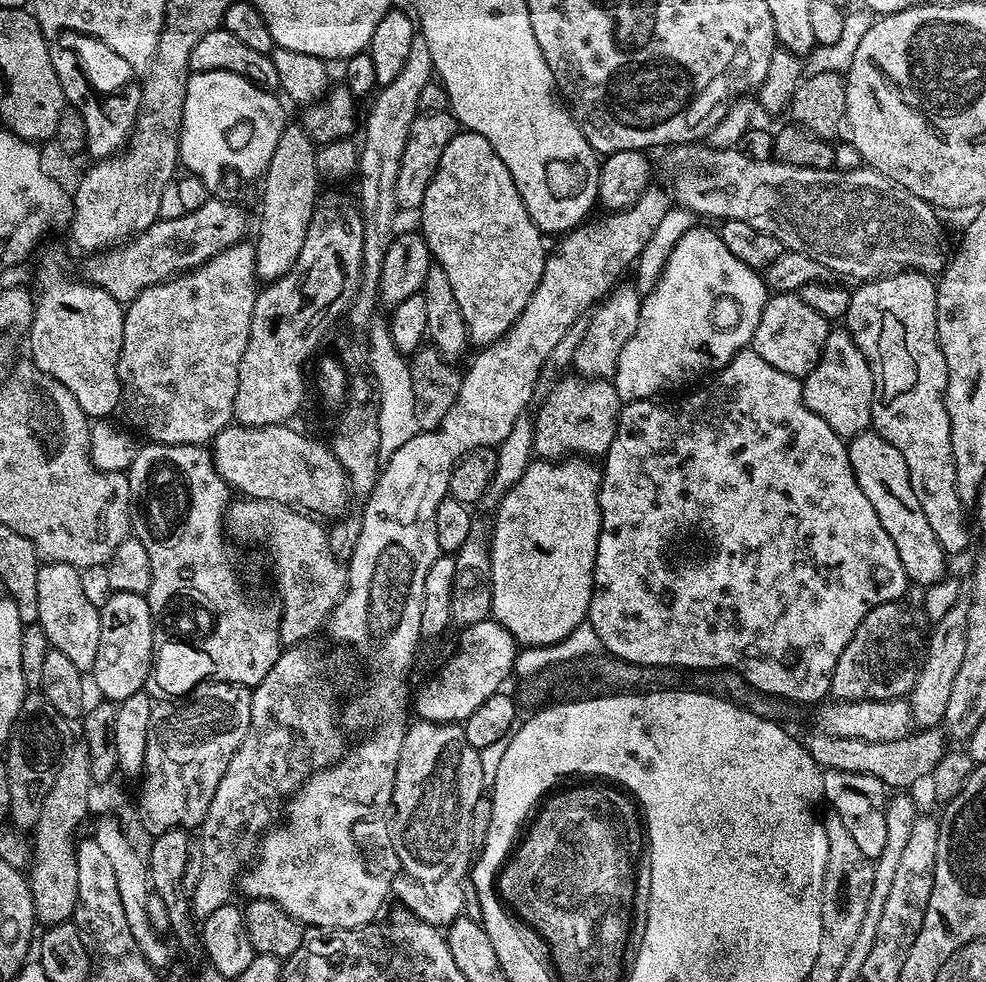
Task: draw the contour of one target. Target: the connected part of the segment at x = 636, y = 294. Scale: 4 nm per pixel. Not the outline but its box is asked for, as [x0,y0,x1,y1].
[573,282,642,379]

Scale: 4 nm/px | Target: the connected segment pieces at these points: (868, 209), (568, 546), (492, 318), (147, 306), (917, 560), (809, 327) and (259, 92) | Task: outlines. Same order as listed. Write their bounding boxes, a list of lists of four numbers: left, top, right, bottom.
[[696,148,949,282],[490,458,602,647],[418,130,546,346],[118,242,258,445],[847,430,950,586],[750,292,830,378],[180,70,286,194]]

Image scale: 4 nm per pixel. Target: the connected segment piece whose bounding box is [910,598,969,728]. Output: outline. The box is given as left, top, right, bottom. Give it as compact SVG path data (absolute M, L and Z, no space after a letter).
M960 599L958 603L950 608L949 613L942 619L935 621L933 630L926 640L926 651L924 654L924 664L920 668L920 673L916 679L910 693L910 705L912 708L912 719L920 728L934 728L943 721L946 714L946 702L950 702L950 690L954 687L954 677L958 675L958 670L962 666L962 658L966 655L966 632L968 630L968 606L967 599Z

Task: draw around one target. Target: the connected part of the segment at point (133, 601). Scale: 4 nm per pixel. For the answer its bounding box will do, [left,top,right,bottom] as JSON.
[90,592,152,702]

